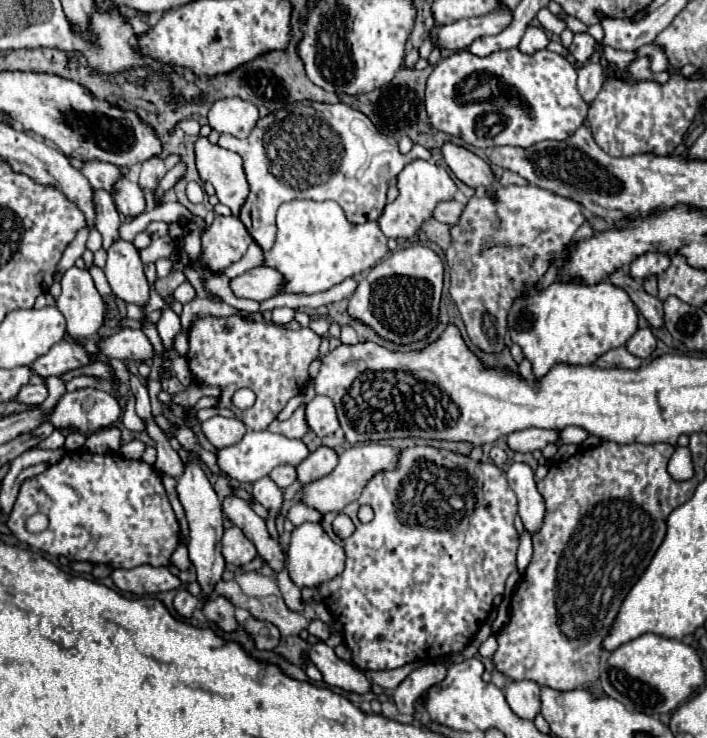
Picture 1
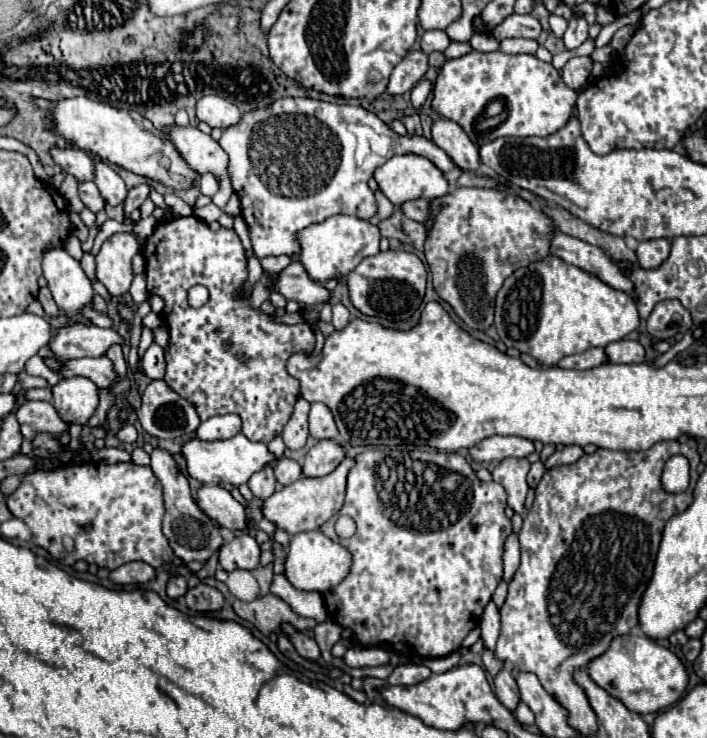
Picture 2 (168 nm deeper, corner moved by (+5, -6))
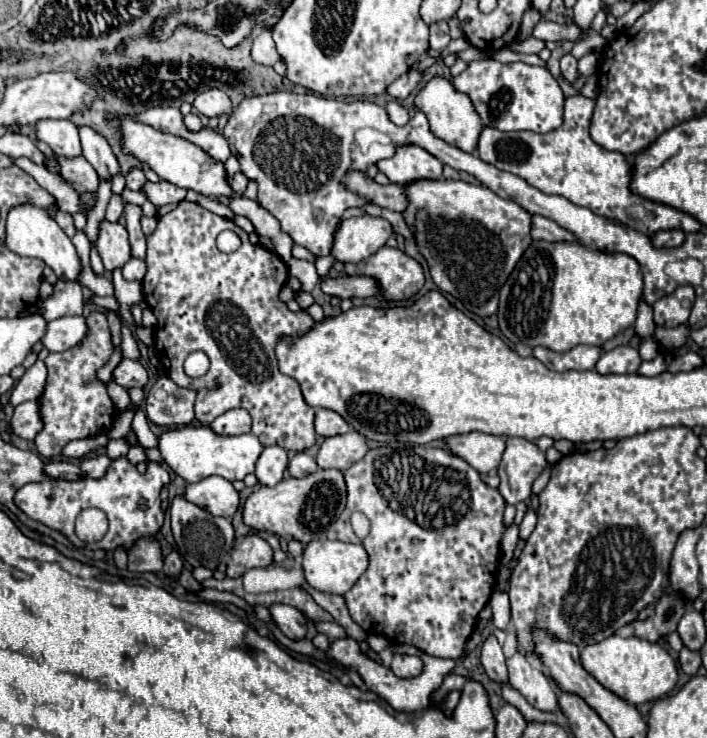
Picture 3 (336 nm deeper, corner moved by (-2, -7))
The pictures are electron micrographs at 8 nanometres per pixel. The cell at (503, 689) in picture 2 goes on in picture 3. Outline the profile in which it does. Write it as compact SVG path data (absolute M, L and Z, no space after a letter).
M489 634L481 644L481 664L483 664L485 672L489 674L489 678L495 680L497 684L509 682L505 656L503 656L503 650L493 634Z

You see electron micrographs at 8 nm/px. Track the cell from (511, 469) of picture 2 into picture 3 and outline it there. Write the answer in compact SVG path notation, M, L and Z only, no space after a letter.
M507 438L505 444L507 444L507 448L505 448L503 460L499 464L499 478L501 478L499 492L507 504L517 504L521 500L525 502L531 496L531 484L547 468L545 452L541 452L533 442L525 440L525 438Z

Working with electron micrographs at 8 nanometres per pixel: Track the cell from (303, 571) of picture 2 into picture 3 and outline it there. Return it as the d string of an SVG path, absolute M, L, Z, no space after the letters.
M317 540L305 546L301 564L305 570L305 580L309 582L311 588L319 592L329 592L329 594L345 594L367 570L369 556L361 544L349 544L349 542L339 542L339 540Z

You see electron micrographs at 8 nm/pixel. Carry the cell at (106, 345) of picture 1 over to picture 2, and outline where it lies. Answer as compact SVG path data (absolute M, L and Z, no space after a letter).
M72 323L60 329L50 347L58 357L102 357L112 345L124 345L124 339L114 329Z

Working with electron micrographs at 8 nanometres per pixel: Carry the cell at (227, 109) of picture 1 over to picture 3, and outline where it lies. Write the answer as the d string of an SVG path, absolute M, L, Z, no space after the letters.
M211 88L211 90L201 92L201 94L193 100L193 106L195 106L203 116L207 116L207 118L221 116L221 114L230 116L233 112L230 98L225 92L217 90L217 88Z

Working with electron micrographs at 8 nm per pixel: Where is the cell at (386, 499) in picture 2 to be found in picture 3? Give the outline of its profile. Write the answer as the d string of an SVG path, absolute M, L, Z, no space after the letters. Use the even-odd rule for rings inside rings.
M381 446L369 450L359 462L343 472L347 484L347 506L329 530L333 540L361 544L369 554L369 568L357 584L345 594L351 618L367 632L381 634L397 644L411 644L429 656L459 658L481 608L489 602L497 564L501 556L501 538L505 532L505 500L499 490L485 486L481 474L465 460L453 458L443 448L433 446ZM351 512L363 512L369 522L369 534L359 540L351 528Z

